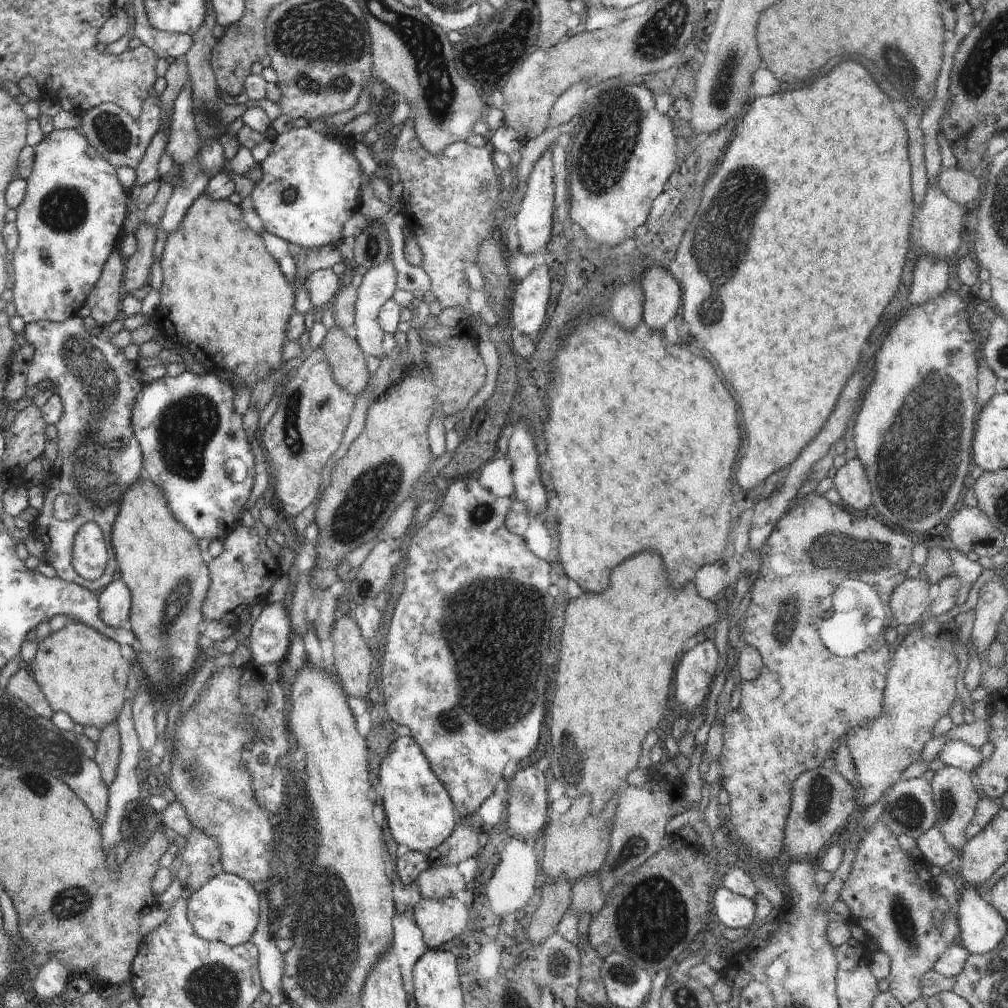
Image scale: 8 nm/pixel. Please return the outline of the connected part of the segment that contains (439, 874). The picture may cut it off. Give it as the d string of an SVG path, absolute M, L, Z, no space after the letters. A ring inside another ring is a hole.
M457 865L429 867L416 880L422 899L450 899L464 891L466 883Z

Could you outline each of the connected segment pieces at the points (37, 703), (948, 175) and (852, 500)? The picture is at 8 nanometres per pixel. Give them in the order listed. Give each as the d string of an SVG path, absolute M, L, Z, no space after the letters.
M18 669L13 672L8 680L5 692L9 695L18 696L38 716L45 719L51 718L53 710L50 708L46 697L42 694L40 687L36 684L35 678L26 669Z
M950 168L942 170L937 177L940 190L958 204L971 207L978 201L978 193L982 192L978 182L978 174L966 170Z
M858 457L850 458L833 471L833 484L843 500L844 506L852 512L871 512L873 494L866 471Z

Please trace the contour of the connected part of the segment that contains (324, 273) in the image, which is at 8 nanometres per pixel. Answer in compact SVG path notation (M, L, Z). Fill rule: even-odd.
M318 269L308 275L305 280L305 289L314 307L326 307L332 303L335 294L342 287L339 275L332 269Z

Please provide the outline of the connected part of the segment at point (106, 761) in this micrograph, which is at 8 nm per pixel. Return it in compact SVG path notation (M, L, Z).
M116 724L106 725L95 742L94 762L99 766L102 780L109 787L116 778L121 742Z

